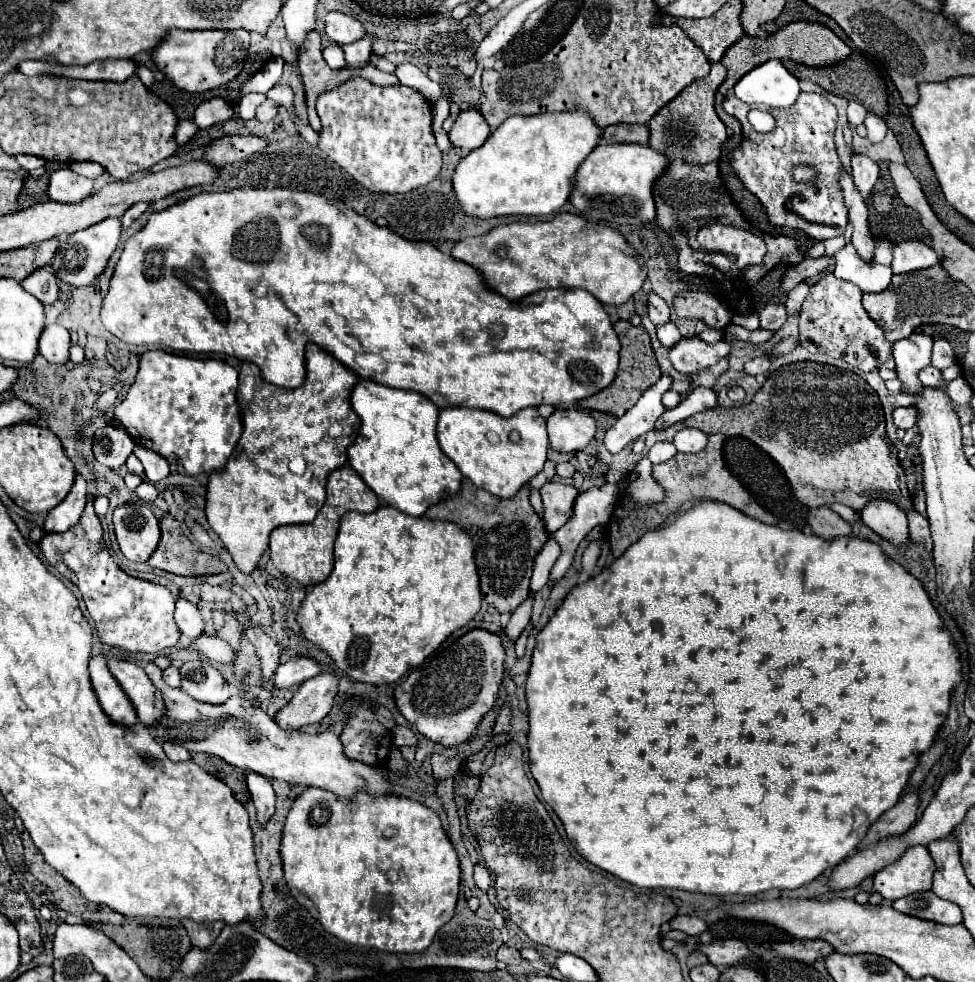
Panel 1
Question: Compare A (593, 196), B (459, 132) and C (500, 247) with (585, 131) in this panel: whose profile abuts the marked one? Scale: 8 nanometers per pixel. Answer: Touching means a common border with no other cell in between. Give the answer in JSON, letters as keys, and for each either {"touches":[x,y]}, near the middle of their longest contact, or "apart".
{"A":{"touches":[578,168]},"B":{"touches":[481,145]},"C":{"touches":[549,215]}}

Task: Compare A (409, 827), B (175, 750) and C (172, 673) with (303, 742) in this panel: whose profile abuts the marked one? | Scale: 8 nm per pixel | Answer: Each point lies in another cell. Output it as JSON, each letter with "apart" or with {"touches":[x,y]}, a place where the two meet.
{"A":{"touches":[347,797]},"B":{"touches":[179,744]},"C":{"touches":[166,682]}}

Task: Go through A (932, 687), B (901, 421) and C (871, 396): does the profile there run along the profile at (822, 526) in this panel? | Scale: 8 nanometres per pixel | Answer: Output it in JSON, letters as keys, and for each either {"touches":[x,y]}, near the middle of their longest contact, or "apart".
{"A":{"touches":[831,539]},"B":"apart","C":{"touches":[819,507]}}

